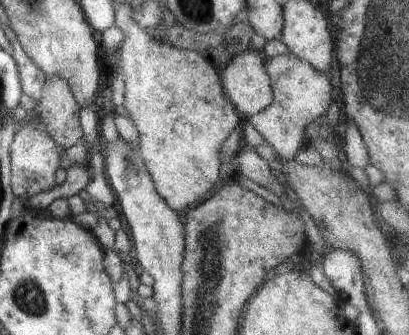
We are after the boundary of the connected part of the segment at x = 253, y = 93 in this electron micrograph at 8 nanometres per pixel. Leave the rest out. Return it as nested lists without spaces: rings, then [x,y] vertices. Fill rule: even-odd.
[[[249,49],[232,57],[221,81],[227,98],[242,118],[249,119],[273,103],[272,83],[260,51]]]

